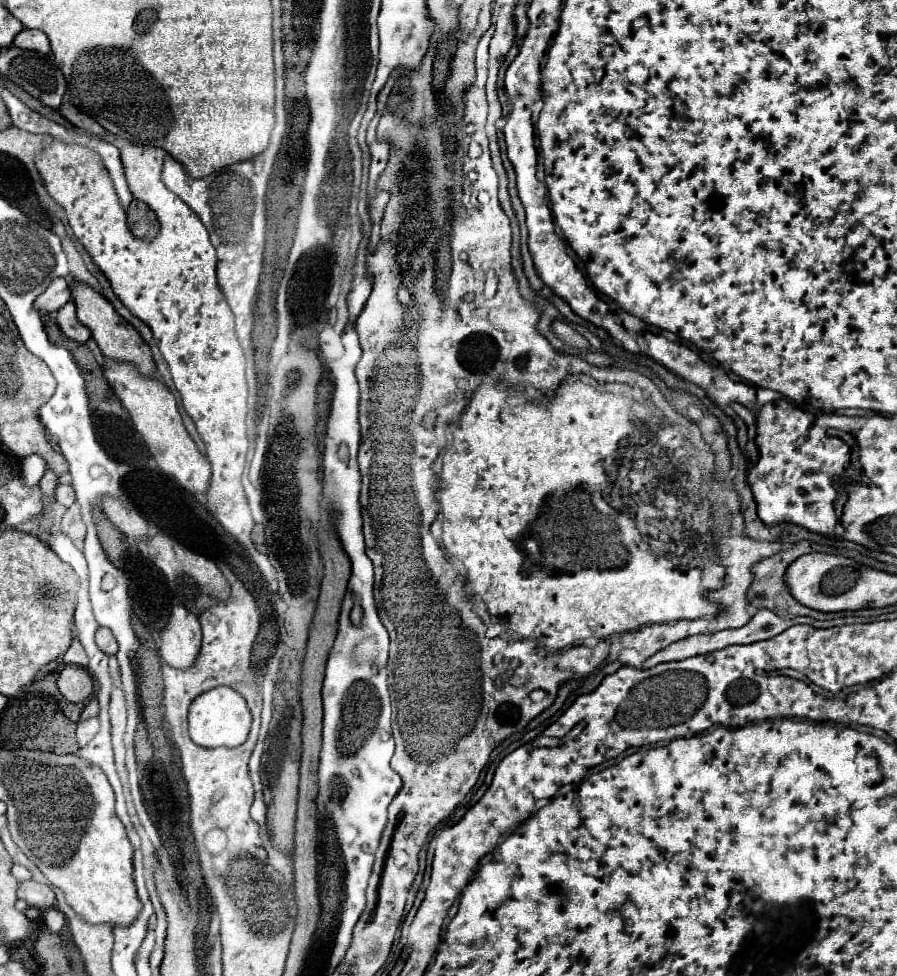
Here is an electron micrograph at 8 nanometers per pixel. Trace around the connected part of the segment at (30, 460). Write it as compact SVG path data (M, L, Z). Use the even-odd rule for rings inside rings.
M28 456L22 460L22 476L26 480L28 486L34 486L40 482L40 476L44 474L46 470L46 462L42 456Z

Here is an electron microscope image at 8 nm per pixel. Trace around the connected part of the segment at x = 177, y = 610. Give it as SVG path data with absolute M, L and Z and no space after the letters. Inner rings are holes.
M182 604L172 606L166 626L160 630L160 656L174 668L188 668L200 650L202 632L198 618Z

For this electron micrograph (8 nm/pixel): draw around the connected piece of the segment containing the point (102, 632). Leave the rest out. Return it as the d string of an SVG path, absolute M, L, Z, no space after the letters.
M98 628L98 632L96 632L96 644L98 644L98 648L100 648L102 652L106 652L106 654L116 654L118 644L116 644L116 638L112 636L112 632L110 632L108 628Z

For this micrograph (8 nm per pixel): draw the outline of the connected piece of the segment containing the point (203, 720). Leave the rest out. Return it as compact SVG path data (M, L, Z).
M224 686L208 690L206 694L200 694L190 704L190 712L188 712L190 738L192 738L192 742L196 742L198 746L204 746L204 748L216 748L216 746L234 748L234 746L240 746L250 732L250 722L252 722L252 716L248 712L244 698L236 690L224 688Z

